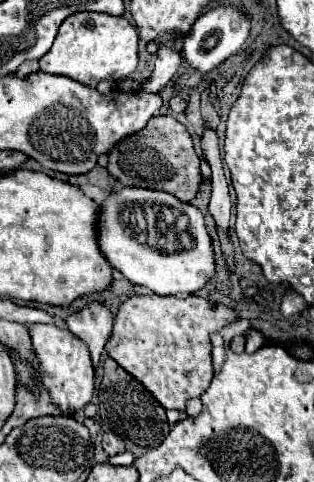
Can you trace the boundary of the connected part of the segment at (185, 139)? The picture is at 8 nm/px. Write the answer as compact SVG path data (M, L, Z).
M154 115L140 133L134 133L128 139L120 141L110 151L108 159L108 173L124 187L166 191L184 203L194 199L202 183L200 159L192 147L192 137L186 127L172 115Z

